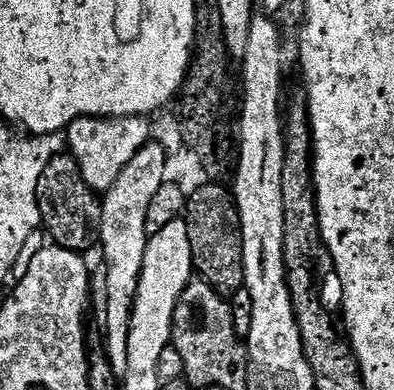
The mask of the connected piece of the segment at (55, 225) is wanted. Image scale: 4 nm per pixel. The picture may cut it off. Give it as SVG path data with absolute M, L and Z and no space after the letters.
M64 152L55 155L39 181L39 211L43 217L42 229L49 235L50 241L57 246L76 252L88 252L96 249L99 242L99 229L103 223L103 204L100 195L91 189L91 185L83 179L81 168L77 160L70 153Z

